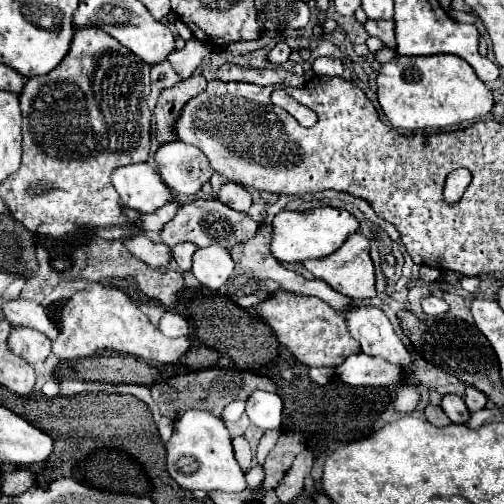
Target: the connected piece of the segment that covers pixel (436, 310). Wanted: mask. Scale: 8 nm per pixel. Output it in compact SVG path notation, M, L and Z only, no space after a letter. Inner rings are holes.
M427 296L421 300L421 306L423 306L423 312L429 314L429 316L437 316L437 314L443 314L449 310L449 304L443 300L443 298L437 298L437 296Z

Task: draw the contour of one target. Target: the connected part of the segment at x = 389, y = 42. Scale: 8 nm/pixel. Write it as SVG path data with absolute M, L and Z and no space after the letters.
M367 20L365 24L367 34L379 38L387 48L395 50L397 48L397 38L395 38L395 24L393 22L371 22Z

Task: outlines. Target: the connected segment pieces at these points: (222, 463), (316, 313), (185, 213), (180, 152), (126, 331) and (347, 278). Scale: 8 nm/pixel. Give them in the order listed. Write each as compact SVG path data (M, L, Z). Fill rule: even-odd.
M187 410L177 422L171 440L167 442L167 472L185 490L219 490L241 492L245 490L245 474L233 456L231 436L223 420L209 412Z
M277 294L257 308L259 316L273 328L275 336L305 366L339 366L349 354L357 354L357 340L347 330L343 314L321 302L319 298L299 298L297 294Z
M199 198L199 200L183 204L179 208L179 212L175 214L175 218L165 224L165 228L161 230L161 242L167 246L175 246L181 242L193 242L197 246L219 244L223 248L231 248L237 242L249 240L257 232L257 226L259 224L243 212L235 212L217 200L201 200Z
M179 140L161 144L155 152L155 164L163 182L179 194L197 194L213 176L205 154Z
M95 282L77 292L63 306L59 336L53 340L53 354L61 360L77 360L91 356L97 350L109 348L137 356L151 364L175 364L187 354L189 346L191 340L187 336L181 336L177 340L165 338L123 290Z
M359 232L351 234L343 246L339 250L335 250L333 254L319 258L319 260L305 260L303 266L319 280L325 280L331 288L335 288L337 292L355 298L355 300L365 300L365 298L373 298L375 296L375 272L373 272L373 262L369 256L369 240L365 236L361 236Z

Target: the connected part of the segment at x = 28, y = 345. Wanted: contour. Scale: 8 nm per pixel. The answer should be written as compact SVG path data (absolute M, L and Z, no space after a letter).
M15 326L11 330L7 344L9 344L9 350L13 350L13 354L21 356L27 364L41 362L51 352L51 340L45 334L41 334L39 330L33 330L33 328L23 328L23 326Z

